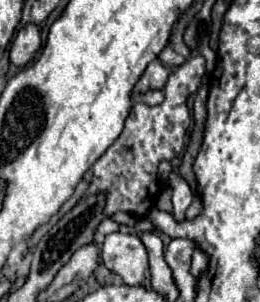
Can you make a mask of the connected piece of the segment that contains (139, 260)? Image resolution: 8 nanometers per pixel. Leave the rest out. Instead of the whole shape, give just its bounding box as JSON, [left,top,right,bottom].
[101,232,149,286]

